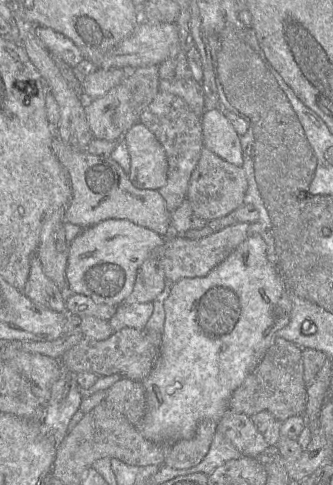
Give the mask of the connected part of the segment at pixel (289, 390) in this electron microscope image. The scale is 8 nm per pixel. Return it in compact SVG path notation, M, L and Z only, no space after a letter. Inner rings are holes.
M278 336L255 369L233 392L229 401L229 410L247 416L268 411L281 422L296 415L304 415L306 406L307 390L304 382L302 349Z

